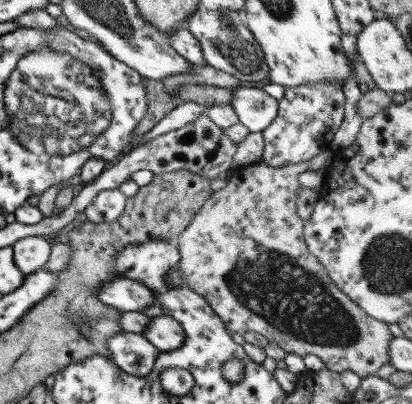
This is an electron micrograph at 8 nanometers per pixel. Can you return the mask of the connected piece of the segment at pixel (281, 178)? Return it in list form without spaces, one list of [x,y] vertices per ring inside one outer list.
[[[328,149],[326,152],[312,156],[310,160],[298,162],[296,164],[284,165],[281,167],[270,167],[264,162],[255,162],[254,164],[245,165],[242,167],[231,168],[228,171],[226,185],[211,195],[202,203],[202,206],[195,212],[186,228],[174,238],[173,243],[178,249],[179,262],[176,264],[179,273],[182,273],[183,286],[191,292],[198,294],[214,311],[214,314],[220,318],[222,325],[226,331],[230,333],[243,334],[245,332],[255,332],[262,335],[270,343],[282,347],[284,351],[298,356],[306,356],[314,354],[322,363],[324,368],[342,372],[346,369],[355,372],[362,379],[364,377],[374,375],[375,372],[388,362],[388,345],[393,338],[386,323],[379,322],[375,318],[369,317],[362,311],[352,300],[349,300],[338,288],[330,281],[327,273],[322,269],[321,264],[314,255],[308,251],[308,247],[303,239],[303,221],[296,215],[296,195],[300,188],[297,176],[306,171],[318,170],[318,168],[328,169],[334,161],[334,149]]]

